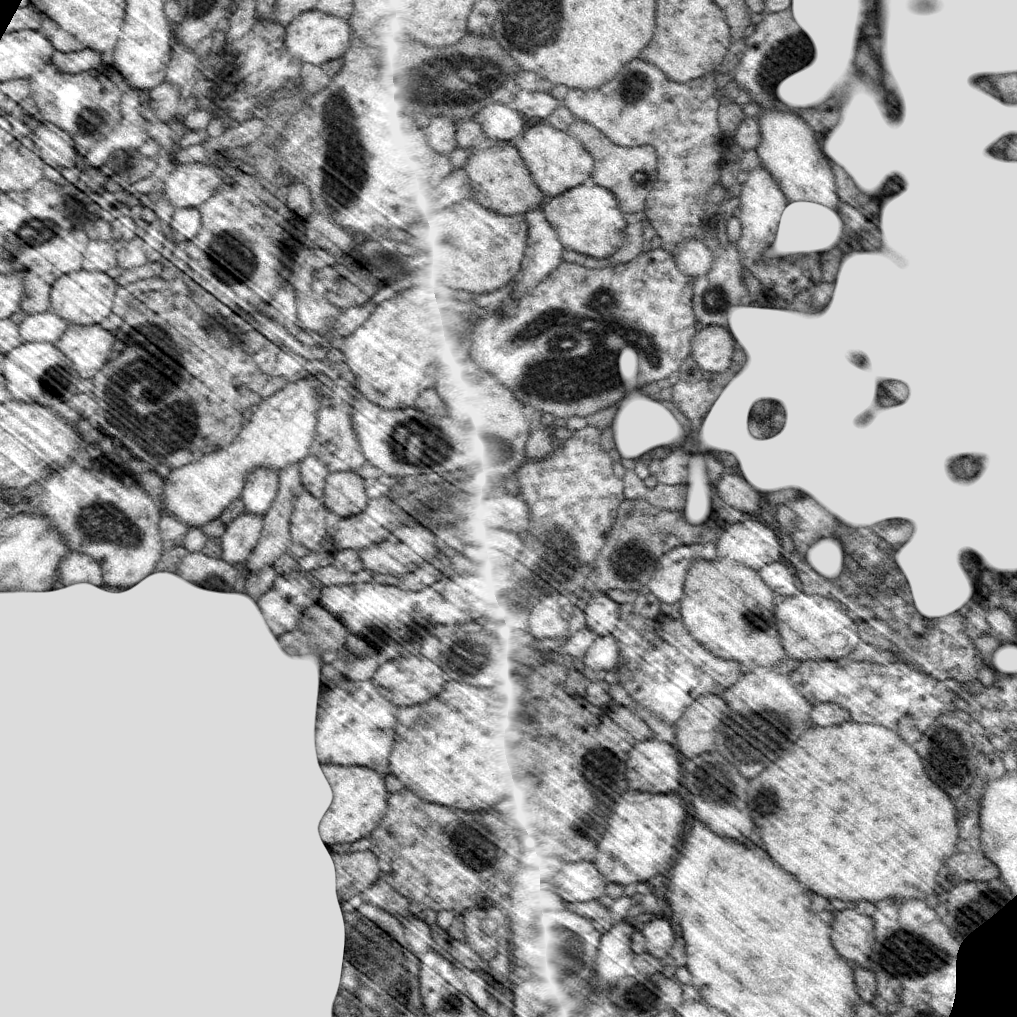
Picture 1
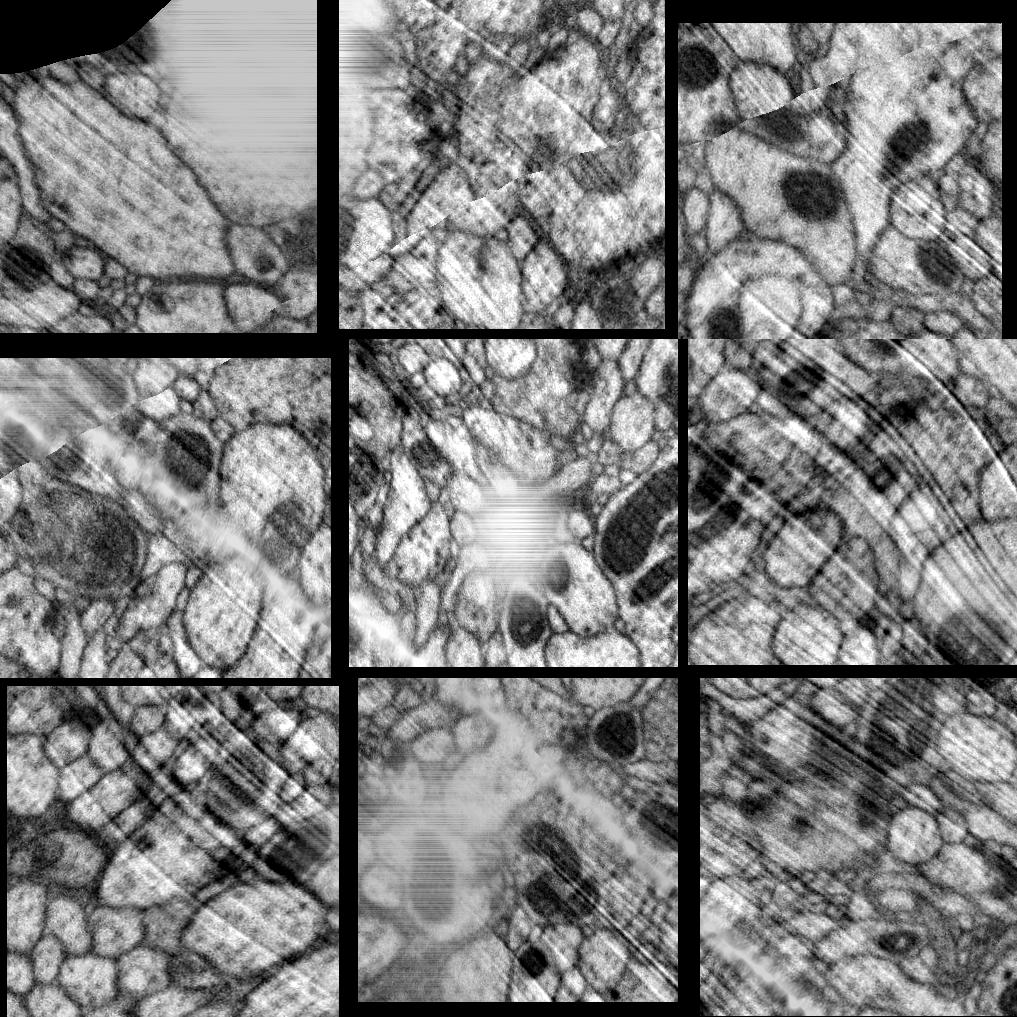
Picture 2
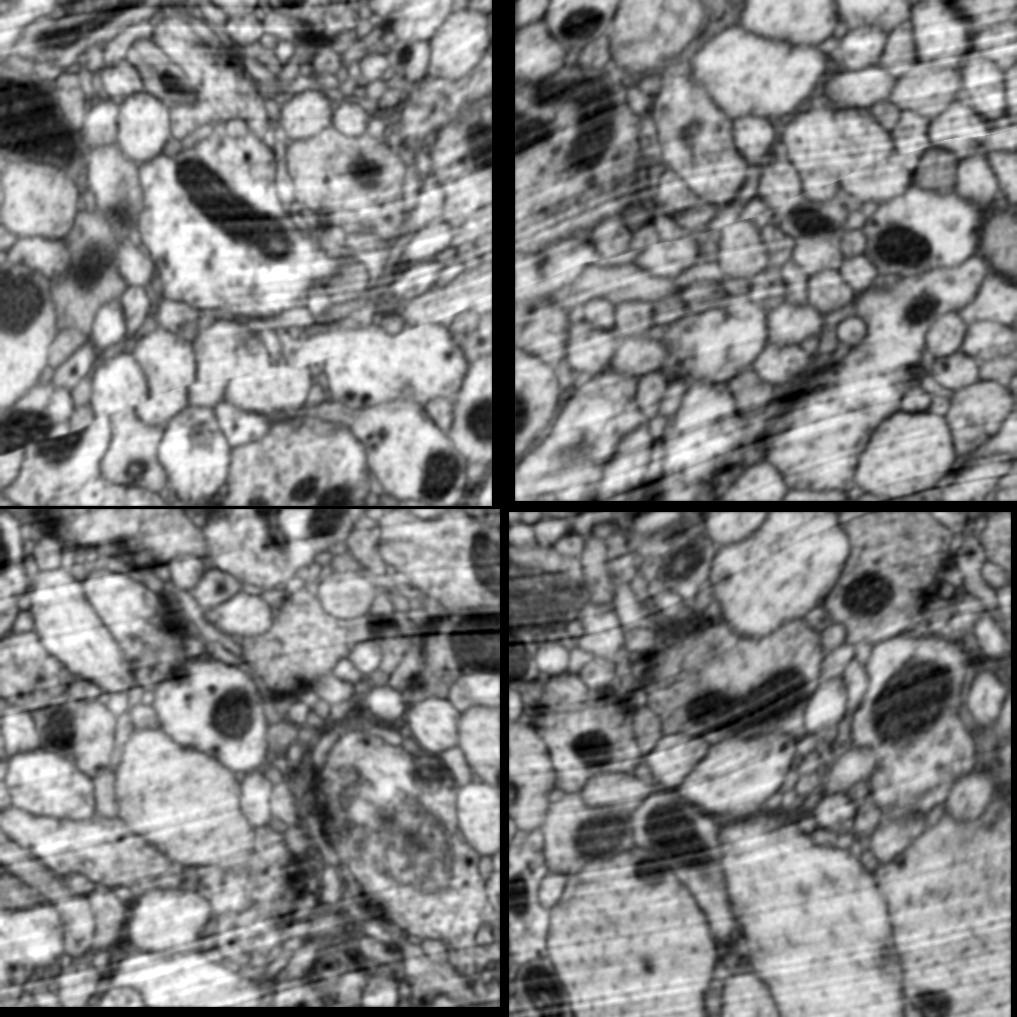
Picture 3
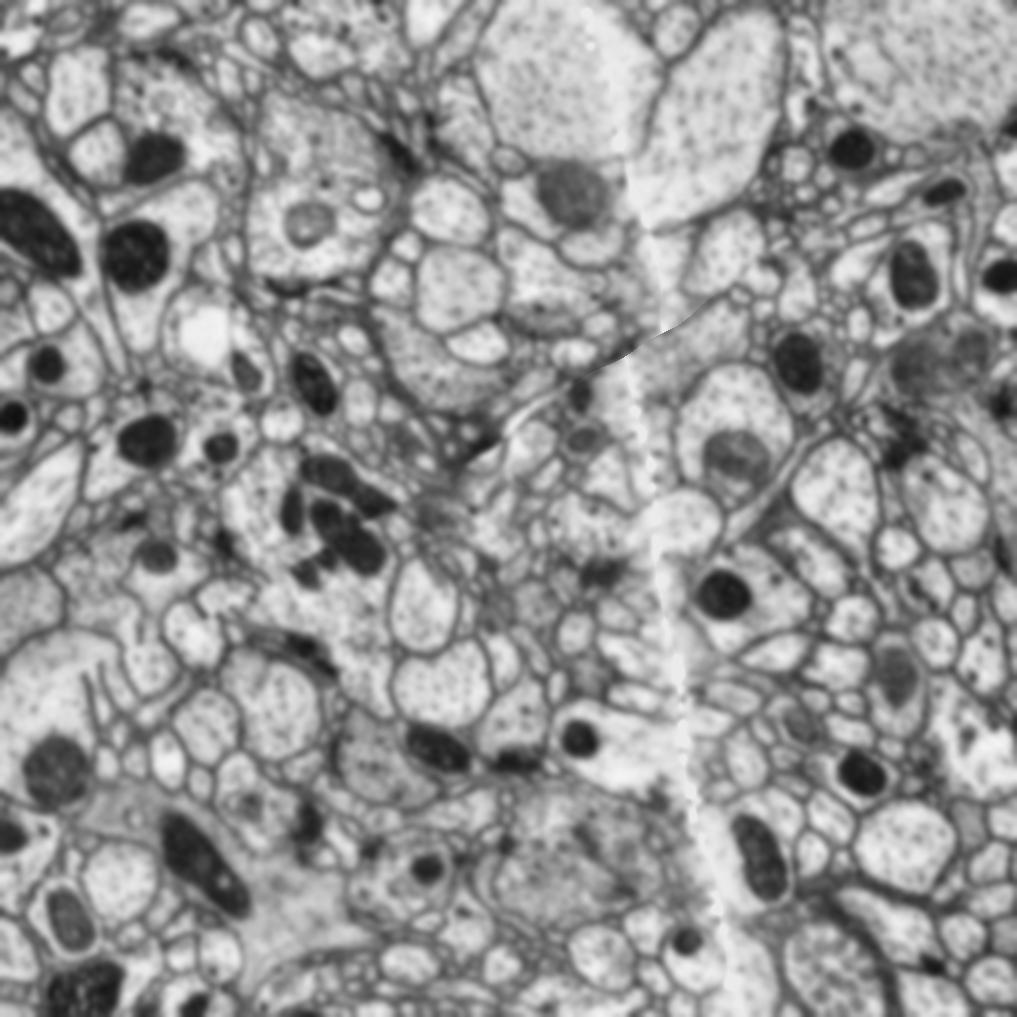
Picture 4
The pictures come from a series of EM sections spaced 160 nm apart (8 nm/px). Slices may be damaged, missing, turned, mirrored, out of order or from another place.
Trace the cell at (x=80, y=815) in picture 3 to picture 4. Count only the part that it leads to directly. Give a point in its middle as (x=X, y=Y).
(x=52, y=308)

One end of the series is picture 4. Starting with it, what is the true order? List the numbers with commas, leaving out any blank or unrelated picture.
4, 2, 1, 3

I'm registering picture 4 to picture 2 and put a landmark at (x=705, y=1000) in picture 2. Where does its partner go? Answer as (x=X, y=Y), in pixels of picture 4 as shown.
(x=481, y=1015)

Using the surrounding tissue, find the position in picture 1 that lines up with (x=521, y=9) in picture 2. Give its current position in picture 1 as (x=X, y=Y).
(x=1010, y=626)

